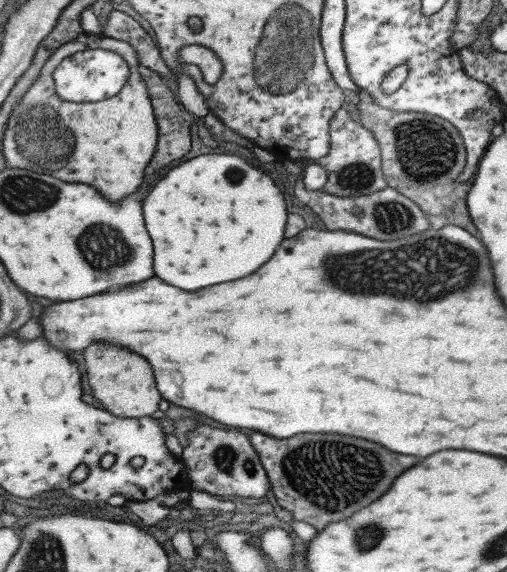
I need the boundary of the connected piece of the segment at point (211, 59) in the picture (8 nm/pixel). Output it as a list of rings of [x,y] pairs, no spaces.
[[[198,44],[185,45],[178,52],[179,58],[180,62],[200,66],[209,84],[215,84],[223,74],[223,63],[212,48]]]

